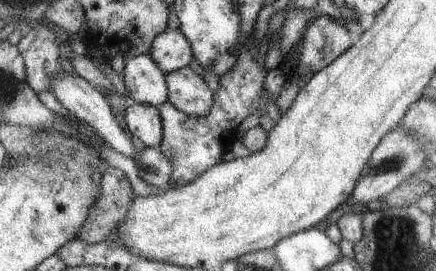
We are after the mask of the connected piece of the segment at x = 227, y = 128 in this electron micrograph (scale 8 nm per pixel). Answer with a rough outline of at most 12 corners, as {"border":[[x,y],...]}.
{"border":[[250,32],[208,115],[159,106],[184,186],[223,162],[257,109],[267,41]]}

